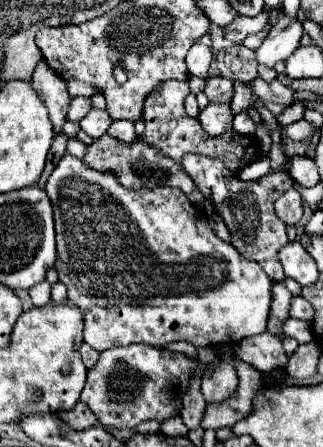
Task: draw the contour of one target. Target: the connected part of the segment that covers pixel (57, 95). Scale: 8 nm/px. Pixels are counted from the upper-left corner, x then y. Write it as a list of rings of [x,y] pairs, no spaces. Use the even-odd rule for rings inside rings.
[[[43,60],[35,68],[33,84],[47,104],[49,120],[53,124],[53,132],[61,134],[61,126],[65,122],[65,116],[67,116],[67,110],[69,110],[69,104],[71,104],[71,96],[65,88],[65,82],[55,72],[51,72],[51,68]]]

